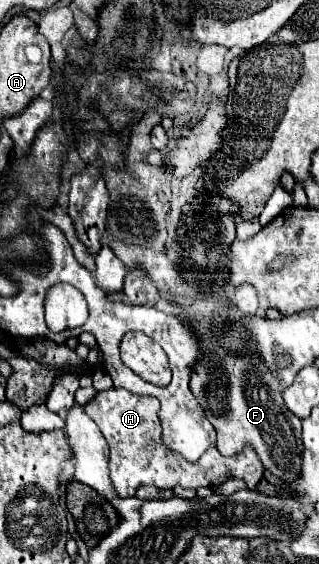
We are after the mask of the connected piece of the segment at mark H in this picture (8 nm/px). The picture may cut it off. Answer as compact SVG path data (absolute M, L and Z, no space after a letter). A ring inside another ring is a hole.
M109 388L97 392L95 398L85 406L85 412L95 420L109 444L109 478L119 498L135 496L139 486L215 488L229 478L243 478L247 486L253 490L257 482L263 478L265 468L251 446L245 446L245 450L241 450L235 456L221 456L215 446L209 446L207 452L195 464L185 460L179 452L171 452L161 438L159 400L155 396L137 396L123 388Z

